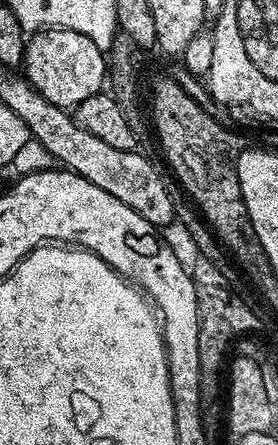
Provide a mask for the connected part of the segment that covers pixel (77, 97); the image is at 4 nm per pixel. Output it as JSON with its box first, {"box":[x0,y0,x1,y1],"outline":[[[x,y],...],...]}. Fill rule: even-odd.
{"box":[22,28,106,108],"outline":[[[45,28],[27,39],[22,70],[28,82],[50,104],[74,108],[90,96],[101,93],[106,86],[106,54],[82,32]]]}

